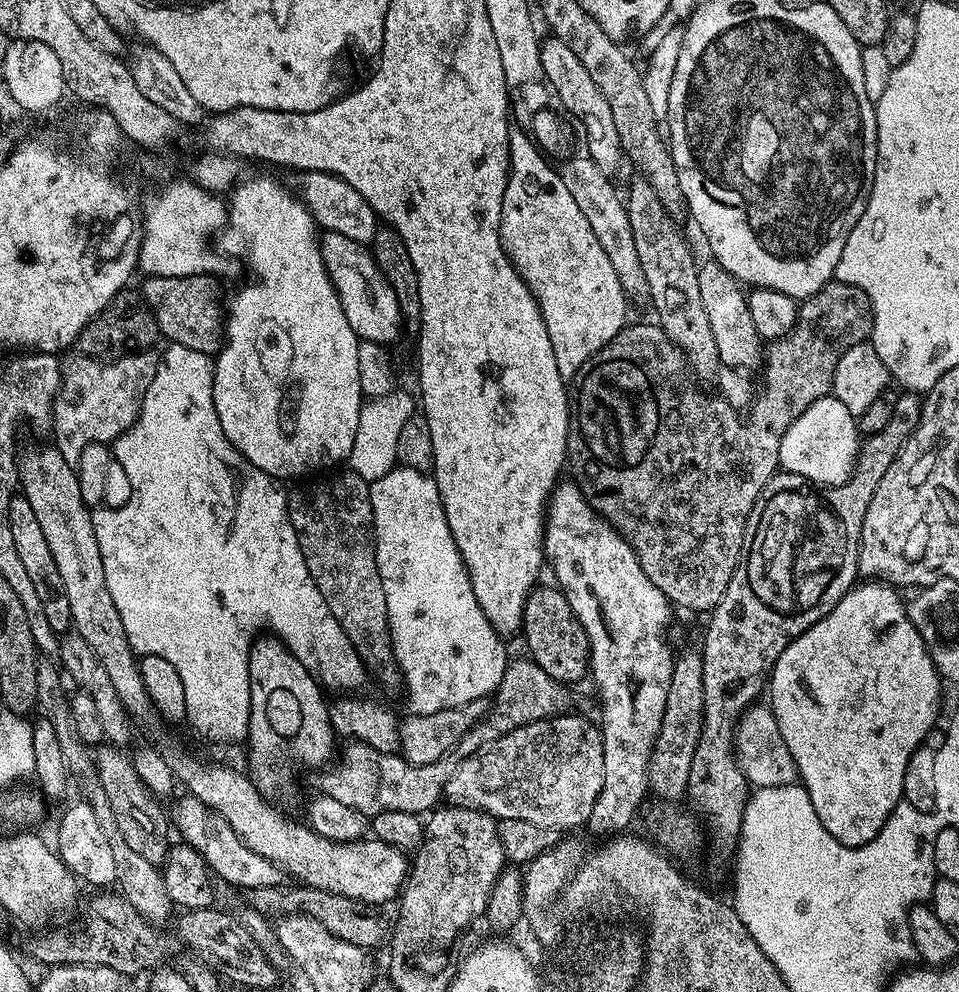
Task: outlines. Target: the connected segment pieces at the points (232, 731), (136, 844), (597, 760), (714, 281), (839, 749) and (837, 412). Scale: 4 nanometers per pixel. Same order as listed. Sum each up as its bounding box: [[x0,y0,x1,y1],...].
[[94,343,366,744],[95,746,170,865],[443,714,605,830],[697,258,762,370],[770,582,942,848],[780,394,862,486]]

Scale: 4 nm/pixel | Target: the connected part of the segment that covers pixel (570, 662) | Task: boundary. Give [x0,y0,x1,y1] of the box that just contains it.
[522,583,589,686]

